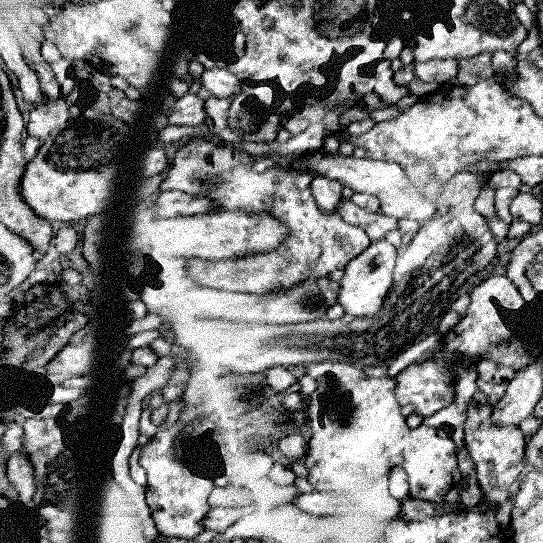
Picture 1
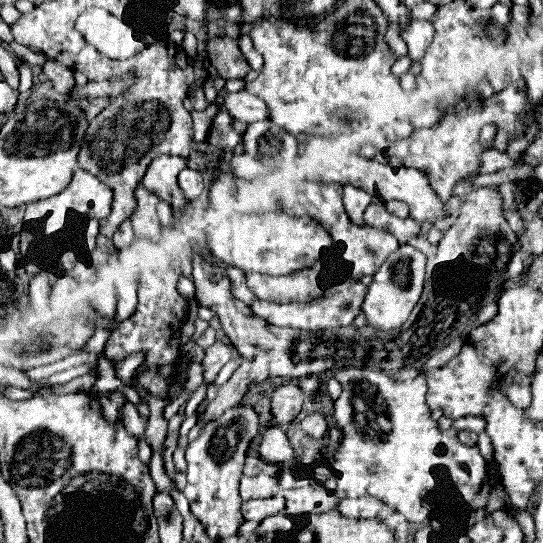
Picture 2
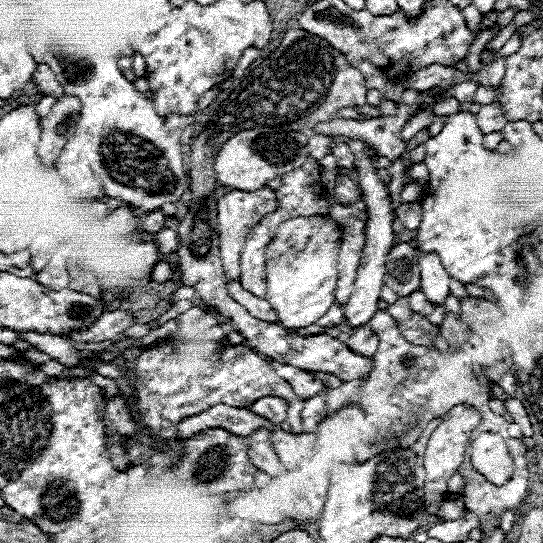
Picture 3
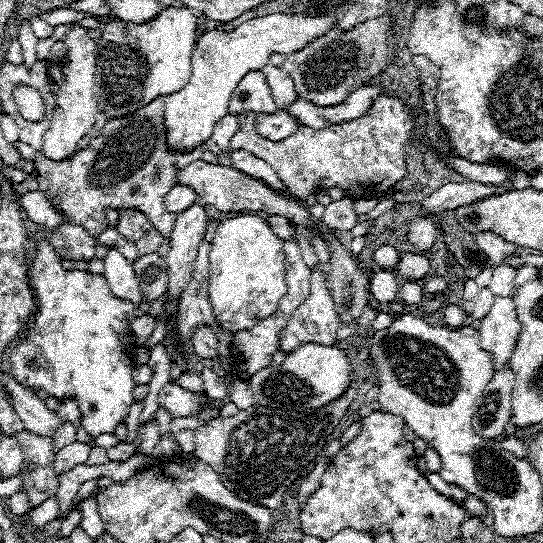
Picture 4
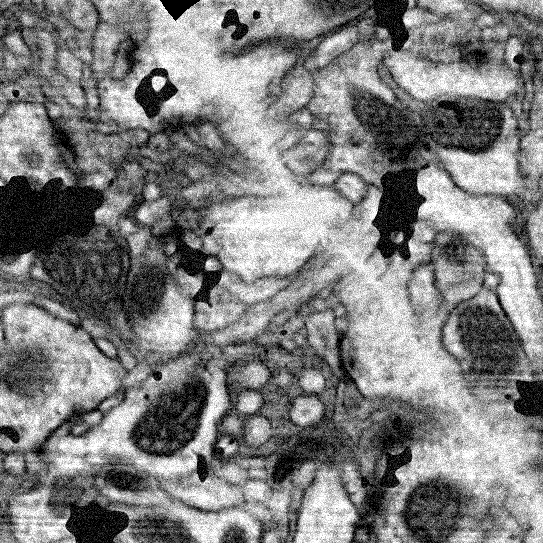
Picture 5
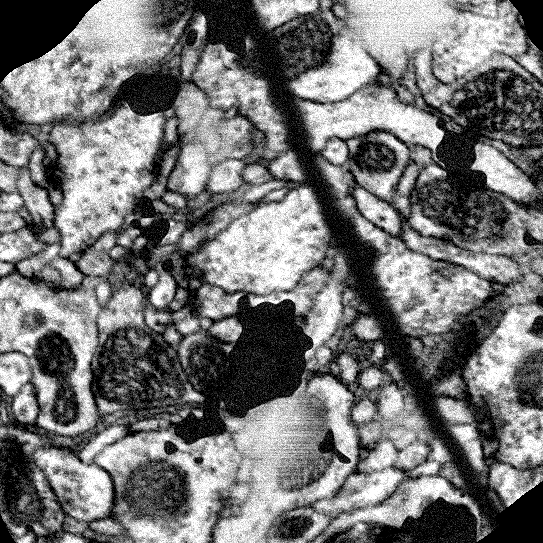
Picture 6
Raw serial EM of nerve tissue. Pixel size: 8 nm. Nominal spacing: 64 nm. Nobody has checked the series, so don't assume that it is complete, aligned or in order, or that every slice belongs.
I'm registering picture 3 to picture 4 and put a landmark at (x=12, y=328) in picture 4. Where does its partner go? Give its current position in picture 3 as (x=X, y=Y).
(x=540, y=226)

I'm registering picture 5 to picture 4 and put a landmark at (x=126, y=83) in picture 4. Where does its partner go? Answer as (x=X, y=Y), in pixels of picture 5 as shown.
(x=462, y=132)

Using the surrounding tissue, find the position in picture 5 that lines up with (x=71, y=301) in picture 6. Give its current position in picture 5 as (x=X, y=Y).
(x=72, y=165)

